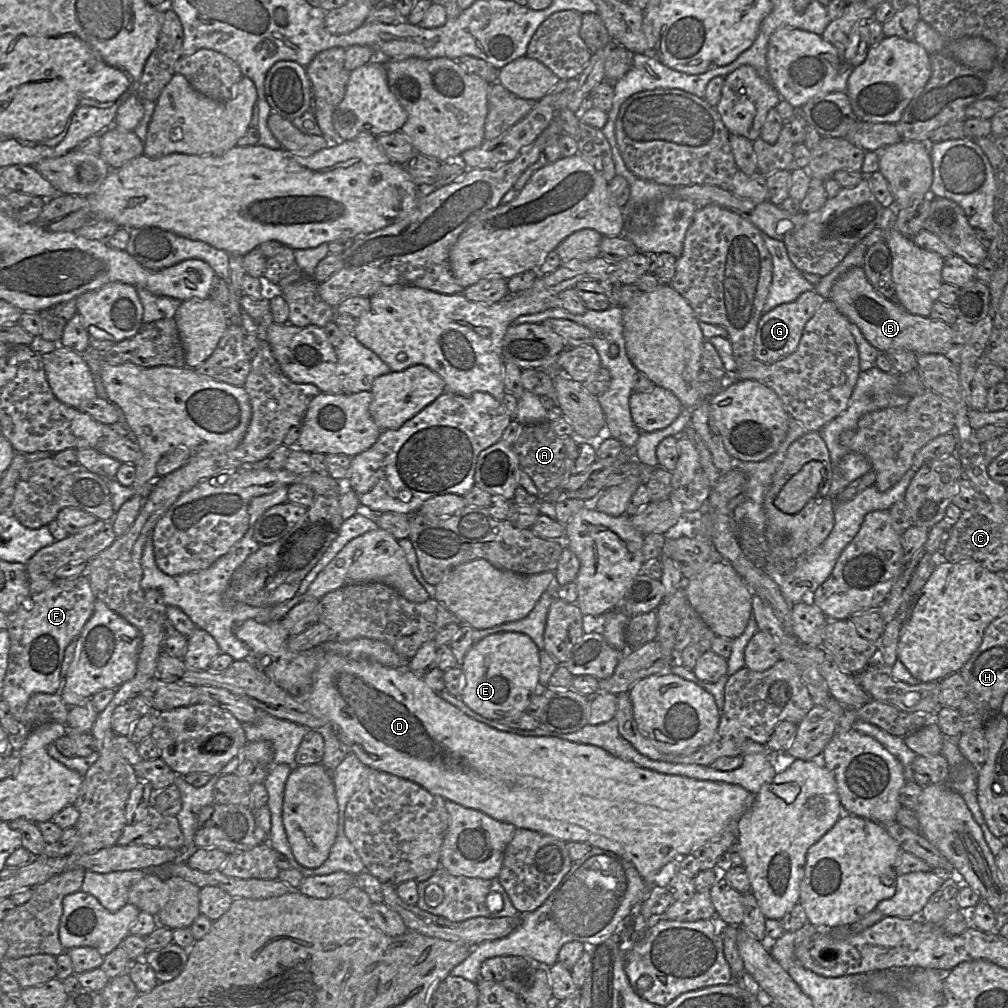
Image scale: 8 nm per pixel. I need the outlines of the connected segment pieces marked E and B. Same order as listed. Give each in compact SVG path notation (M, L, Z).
M514 631L499 632L485 636L466 652L461 663L463 683L460 699L474 712L494 721L524 712L531 698L539 692L539 649L526 634Z
M853 267L832 285L830 298L837 310L855 324L868 342L882 353L909 350L920 354L953 354L952 326L940 320L913 315L896 301L880 295L867 280L863 267Z

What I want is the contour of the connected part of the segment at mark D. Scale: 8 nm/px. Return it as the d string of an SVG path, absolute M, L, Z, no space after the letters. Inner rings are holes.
M247 619L234 629L234 634L250 648L252 658L258 662L260 667L263 667L265 675L297 701L307 702L325 715L337 738L349 748L350 753L354 753L363 764L372 770L383 771L415 782L433 795L441 796L445 800L453 801L467 808L479 810L498 821L510 823L516 828L546 834L565 843L583 842L591 847L612 852L631 862L649 886L656 886L654 885L654 877L663 866L670 861L691 854L697 846L719 835L728 825L735 825L752 803L754 795L736 784L666 775L641 768L632 762L623 761L597 746L573 743L554 737L525 737L497 730L467 716L456 706L442 699L425 683L423 676L417 675L409 667L388 667L373 660L347 658L338 654L327 653L320 648L320 645L311 650L294 654L287 647L290 634L281 621L258 622L254 619Z

